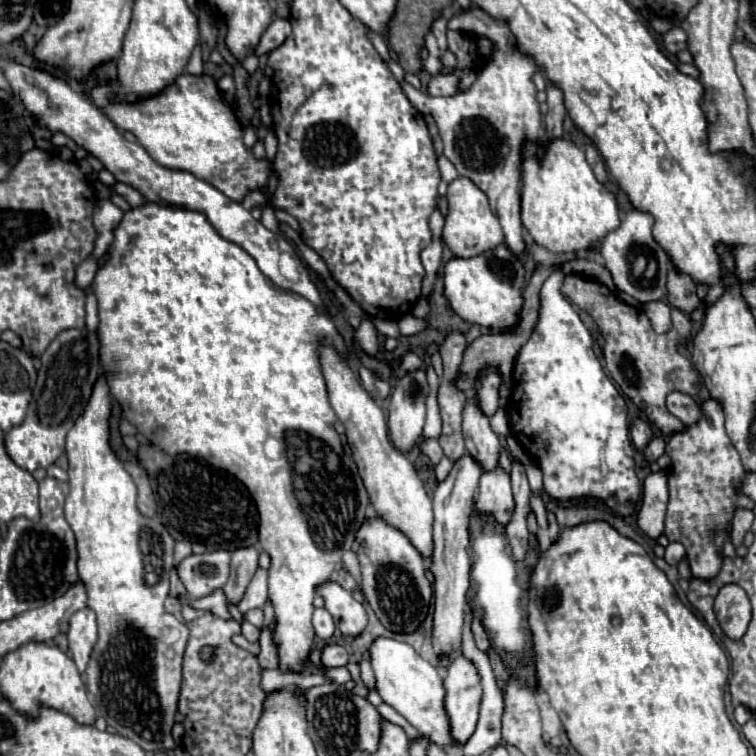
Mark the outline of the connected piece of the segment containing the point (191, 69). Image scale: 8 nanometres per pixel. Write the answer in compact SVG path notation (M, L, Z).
M200 46L194 48L188 64L186 64L186 72L188 74L194 74L194 76L202 76L204 74L204 62L202 62L202 50Z

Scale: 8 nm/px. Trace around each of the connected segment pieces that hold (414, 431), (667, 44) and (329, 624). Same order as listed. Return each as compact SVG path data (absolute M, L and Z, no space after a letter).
M416 370L394 386L392 402L388 408L388 436L396 450L410 452L422 436L426 418L424 398L428 394L428 382L424 370Z
M680 26L668 30L668 32L662 36L662 44L664 44L664 48L666 48L670 54L676 54L676 52L680 52L680 50L686 48L686 32L684 32Z
M316 608L314 614L312 614L312 626L314 626L314 632L316 632L316 638L318 640L328 640L332 638L334 630L336 630L336 624L334 624L334 618L330 616L330 612L326 608Z

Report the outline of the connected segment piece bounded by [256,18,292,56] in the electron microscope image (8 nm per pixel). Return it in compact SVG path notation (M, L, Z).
M274 18L272 24L268 26L268 30L264 32L264 36L260 38L260 44L256 46L256 54L262 56L262 54L268 54L274 48L278 48L286 40L286 36L290 34L290 30L292 30L290 20L286 20L286 18Z

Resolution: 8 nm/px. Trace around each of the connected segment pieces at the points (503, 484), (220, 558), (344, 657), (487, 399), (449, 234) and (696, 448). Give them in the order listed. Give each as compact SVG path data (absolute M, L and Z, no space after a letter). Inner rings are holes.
M502 466L486 470L476 492L476 508L492 514L500 524L508 524L514 516L514 496L510 476Z
M214 550L204 554L190 554L184 558L176 570L188 590L188 596L202 598L212 590L222 588L230 572L230 556L232 554L228 550Z
M326 644L322 646L322 664L332 668L332 666L346 666L350 660L350 652L340 646L340 644Z
M490 368L488 374L484 376L482 384L476 390L476 398L478 404L482 406L482 410L486 410L486 416L492 416L498 408L498 396L500 396L500 384L502 384L502 376L498 368Z
M458 176L456 180L452 180L448 184L446 200L448 200L448 214L446 214L442 240L452 250L454 256L470 258L474 254L482 254L486 250L492 250L494 246L504 242L502 226L500 226L498 218L492 214L486 194L472 180L468 180L464 176Z
M708 398L700 404L700 408L702 408L700 420L696 424L686 426L684 432L674 434L670 442L666 444L666 454L672 456L672 470L668 472L668 486L670 487L664 534L668 540L676 540L684 544L696 578L714 578L714 574L718 574L720 570L718 550L724 546L724 540L726 540L726 524L732 520L734 508L742 500L740 496L734 494L732 480L742 482L744 466L740 466L740 456L724 432L724 412L722 412L720 402L714 398Z

